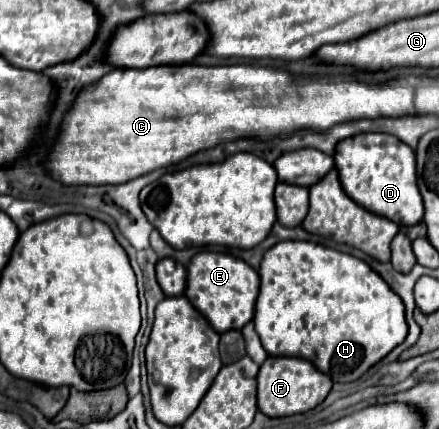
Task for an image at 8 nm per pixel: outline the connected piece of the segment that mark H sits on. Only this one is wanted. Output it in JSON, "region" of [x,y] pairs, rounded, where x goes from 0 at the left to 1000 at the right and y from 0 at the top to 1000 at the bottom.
{"region":[[[649,559],[599,592],[590,643],[595,676],[576,755],[585,760],[585,779],[595,779],[608,825],[695,834],[736,872],[754,876],[759,890],[804,890],[822,881],[927,783],[923,713],[913,695],[886,676],[882,657],[863,648],[859,634],[800,592],[781,592],[713,564]]]}

